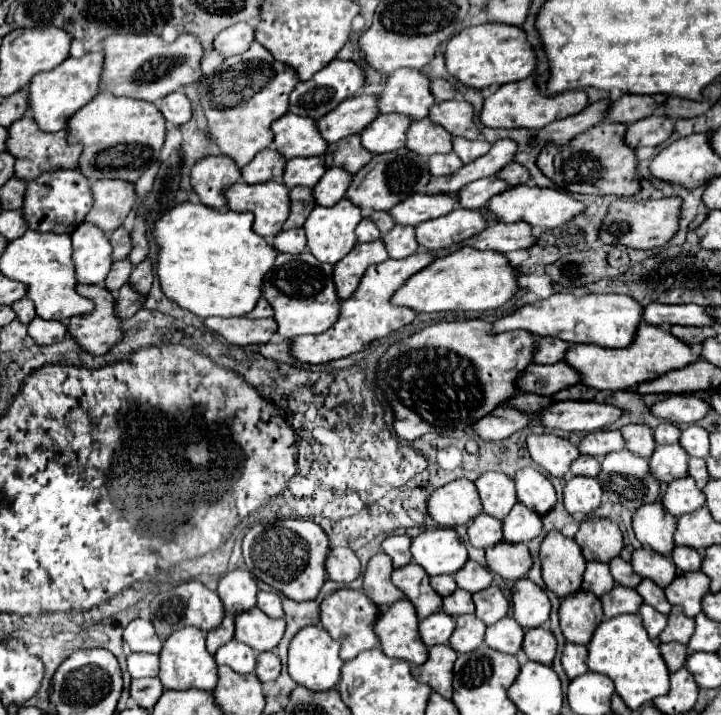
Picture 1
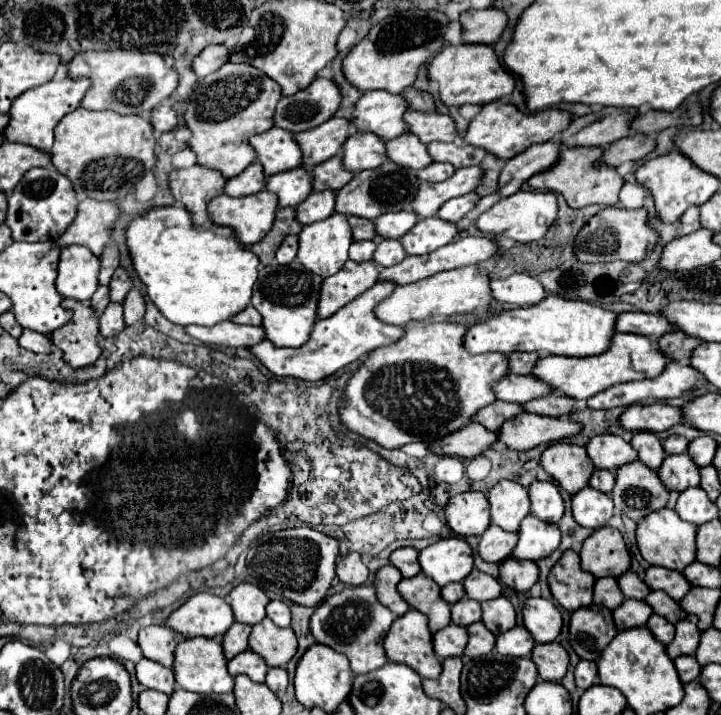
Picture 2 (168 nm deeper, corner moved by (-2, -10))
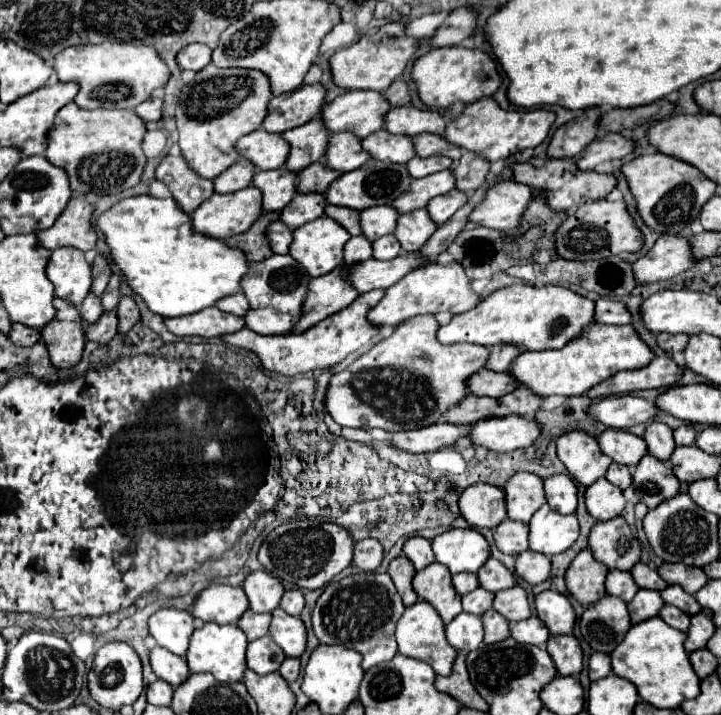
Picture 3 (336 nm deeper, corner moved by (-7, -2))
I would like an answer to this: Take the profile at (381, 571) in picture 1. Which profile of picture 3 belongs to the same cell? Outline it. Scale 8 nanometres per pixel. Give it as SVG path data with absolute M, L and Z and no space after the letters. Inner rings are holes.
M399 555L397 559L391 561L389 571L387 571L399 591L399 595L403 597L403 603L409 607L417 601L417 593L413 591L413 577L415 577L415 567L409 563L409 559L405 555Z

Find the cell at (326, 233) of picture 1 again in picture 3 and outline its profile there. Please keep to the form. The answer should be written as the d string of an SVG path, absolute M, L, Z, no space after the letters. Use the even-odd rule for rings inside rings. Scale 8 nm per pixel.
M319 217L293 231L293 243L289 245L289 255L297 259L297 263L301 263L305 271L309 271L311 277L321 277L343 263L343 245L347 243L349 237L351 235L341 225L337 225L333 219Z

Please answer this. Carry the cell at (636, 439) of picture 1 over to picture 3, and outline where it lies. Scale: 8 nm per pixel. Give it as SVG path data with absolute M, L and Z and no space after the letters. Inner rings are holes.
M653 421L647 429L645 429L645 435L643 439L647 441L649 445L649 453L655 455L657 459L661 461L669 461L669 457L673 455L675 451L675 441L673 441L673 431L671 427L667 427L665 423L657 423Z

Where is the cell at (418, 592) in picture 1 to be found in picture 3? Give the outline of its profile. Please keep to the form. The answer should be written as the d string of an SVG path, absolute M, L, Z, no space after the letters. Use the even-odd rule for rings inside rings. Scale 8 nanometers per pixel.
M431 563L423 571L417 571L413 579L413 589L421 599L425 599L437 609L445 623L449 623L463 611L461 595L457 595L451 583L451 573L441 563Z

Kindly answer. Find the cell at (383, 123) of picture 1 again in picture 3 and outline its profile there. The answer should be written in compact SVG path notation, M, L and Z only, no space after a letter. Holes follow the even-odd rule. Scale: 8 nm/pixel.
M335 133L329 135L327 151L325 151L325 167L347 173L361 167L369 155L361 149L361 139L353 133Z

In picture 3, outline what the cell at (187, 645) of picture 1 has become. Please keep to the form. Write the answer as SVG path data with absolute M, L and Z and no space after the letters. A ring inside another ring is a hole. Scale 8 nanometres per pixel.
M205 623L201 629L197 629L191 637L191 645L187 651L187 663L191 673L213 673L217 681L221 683L233 683L243 681L243 673L247 669L245 649L247 649L245 633L237 625L217 625L217 623Z

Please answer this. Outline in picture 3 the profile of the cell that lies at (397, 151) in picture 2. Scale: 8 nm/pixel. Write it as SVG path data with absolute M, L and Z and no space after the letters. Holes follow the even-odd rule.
M385 129L375 131L373 135L367 135L363 141L363 151L369 153L371 159L377 161L391 161L391 163L407 163L413 153L413 143L405 135L391 135Z

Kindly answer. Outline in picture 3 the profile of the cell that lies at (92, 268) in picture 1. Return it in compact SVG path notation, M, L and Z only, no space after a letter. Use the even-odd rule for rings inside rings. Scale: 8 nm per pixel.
M65 247L55 249L45 267L47 279L55 287L55 297L61 297L79 307L91 287L91 265L83 251Z

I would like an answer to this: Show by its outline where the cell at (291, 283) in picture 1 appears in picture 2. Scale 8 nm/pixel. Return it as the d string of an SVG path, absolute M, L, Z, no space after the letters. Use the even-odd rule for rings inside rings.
M300 261L260 267L260 275L252 295L252 307L256 307L264 319L262 327L268 341L272 341L276 347L302 347L304 343L308 343L312 327L318 319L316 309L320 299L320 285L322 279L304 269Z

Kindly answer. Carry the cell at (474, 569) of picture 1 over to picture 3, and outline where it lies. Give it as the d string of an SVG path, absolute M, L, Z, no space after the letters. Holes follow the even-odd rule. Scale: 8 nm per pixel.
M493 557L477 571L477 575L479 575L481 587L487 591L493 591L493 593L517 585L515 575L501 561L497 561Z

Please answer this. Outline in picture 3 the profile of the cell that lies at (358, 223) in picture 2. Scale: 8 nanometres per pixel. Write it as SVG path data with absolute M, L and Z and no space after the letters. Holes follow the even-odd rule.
M325 205L325 215L337 221L341 227L349 231L349 235L359 235L359 211L349 211L349 207L333 207Z

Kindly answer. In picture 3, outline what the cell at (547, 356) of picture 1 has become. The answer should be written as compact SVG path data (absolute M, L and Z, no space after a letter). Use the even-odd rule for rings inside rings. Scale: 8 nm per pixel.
M493 345L489 347L489 363L485 365L491 371L507 371L511 361L521 353L519 347L513 345Z

